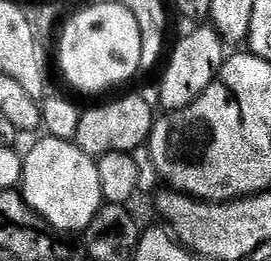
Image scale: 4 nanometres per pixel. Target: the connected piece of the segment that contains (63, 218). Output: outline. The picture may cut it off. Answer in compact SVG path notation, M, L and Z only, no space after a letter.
M42 136L22 160L22 198L48 224L63 232L86 231L104 204L98 163L73 142Z

